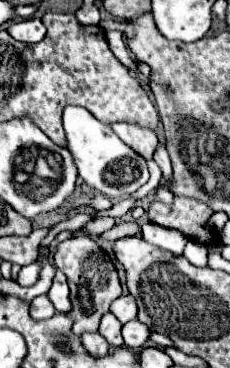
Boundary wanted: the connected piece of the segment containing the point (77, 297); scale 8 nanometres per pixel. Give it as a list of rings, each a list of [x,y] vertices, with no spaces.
[[[73,236],[57,244],[53,258],[55,266],[67,276],[71,290],[71,310],[67,312],[67,316],[73,320],[73,334],[81,336],[83,332],[95,332],[99,328],[101,316],[109,310],[111,302],[121,296],[121,284],[113,262],[89,236]]]

